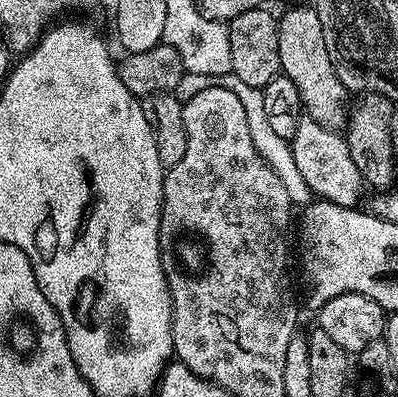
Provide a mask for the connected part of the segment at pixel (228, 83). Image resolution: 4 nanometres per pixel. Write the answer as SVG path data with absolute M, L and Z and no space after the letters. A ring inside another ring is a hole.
M186 72L183 78L180 79L179 86L175 89L175 92L180 99L186 100L194 97L195 94L202 90L211 88L231 90L239 98L239 102L243 103L243 110L246 111L247 126L251 129L251 138L255 142L255 150L268 162L271 170L275 170L279 182L283 182L283 190L287 190L290 205L308 205L311 200L311 193L307 182L303 182L303 174L299 174L299 166L295 166L293 145L290 141L279 138L279 134L275 134L275 130L271 127L267 118L267 110L263 103L262 89L248 86L247 82L240 81L239 76L233 73L227 75L205 75Z

